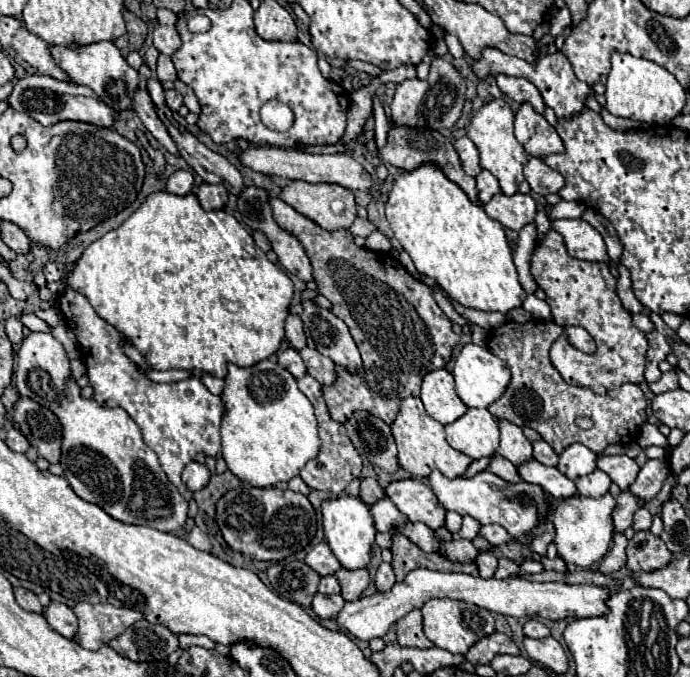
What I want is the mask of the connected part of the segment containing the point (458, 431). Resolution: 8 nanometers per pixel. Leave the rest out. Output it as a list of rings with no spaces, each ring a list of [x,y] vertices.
[[[469,409],[463,417],[445,427],[447,443],[471,457],[491,457],[499,449],[499,427],[487,409]]]

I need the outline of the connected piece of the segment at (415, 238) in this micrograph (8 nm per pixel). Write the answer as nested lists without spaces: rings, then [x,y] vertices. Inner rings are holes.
[[[425,163],[409,173],[399,175],[389,193],[389,201],[385,203],[385,215],[395,237],[411,255],[417,271],[435,279],[437,285],[441,285],[441,289],[451,299],[459,301],[463,307],[507,313],[509,309],[521,307],[521,303],[525,301],[527,293],[519,283],[517,269],[513,263],[513,251],[507,243],[503,227],[497,221],[489,219],[483,207],[471,203],[465,191],[457,183],[449,181],[445,173],[441,173],[441,169],[437,169],[435,165]]]

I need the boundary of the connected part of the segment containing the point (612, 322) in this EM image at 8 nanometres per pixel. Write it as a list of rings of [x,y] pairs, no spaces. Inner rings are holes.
[[[551,229],[549,233],[543,235],[543,239],[537,241],[537,247],[531,255],[531,275],[537,281],[537,285],[545,291],[545,303],[551,307],[551,315],[557,325],[579,325],[583,327],[597,343],[597,353],[595,355],[585,355],[571,347],[567,341],[555,341],[555,347],[551,347],[551,363],[559,371],[559,375],[565,379],[569,385],[581,385],[581,387],[591,387],[595,393],[605,393],[607,389],[615,389],[623,383],[643,383],[643,371],[645,371],[645,355],[649,349],[647,337],[643,331],[639,331],[633,325],[631,313],[621,305],[621,299],[617,297],[617,279],[611,275],[607,263],[589,263],[589,261],[577,261],[569,257],[565,249],[563,237]]]

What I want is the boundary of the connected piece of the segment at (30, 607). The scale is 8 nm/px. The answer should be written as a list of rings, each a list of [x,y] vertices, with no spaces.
[[[15,587],[15,599],[17,599],[17,603],[19,603],[23,609],[27,609],[27,611],[35,611],[35,613],[41,613],[41,611],[43,611],[37,595],[31,593],[31,591],[27,591],[27,589]]]

